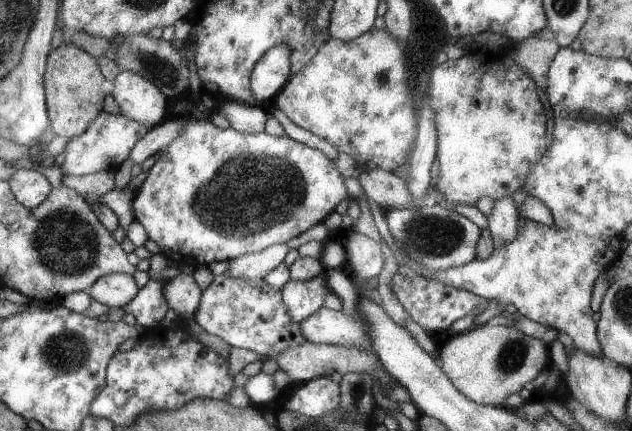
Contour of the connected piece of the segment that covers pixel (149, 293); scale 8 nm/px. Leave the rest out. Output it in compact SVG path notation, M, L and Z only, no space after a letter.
M149 279L131 302L123 306L125 314L133 314L137 324L146 330L161 325L161 321L168 310L168 304L163 296L163 285L166 280Z

